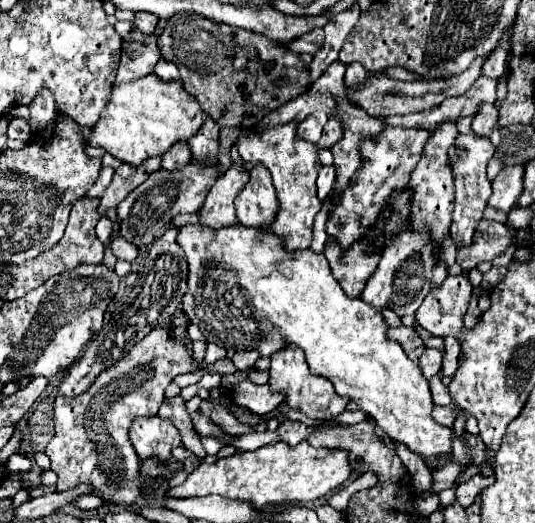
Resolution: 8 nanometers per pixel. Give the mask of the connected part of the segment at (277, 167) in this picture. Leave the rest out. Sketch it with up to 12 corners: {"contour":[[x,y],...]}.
{"contour":[[287,123],[239,135],[273,175],[269,227],[285,251],[311,245],[321,209],[317,145]]}

